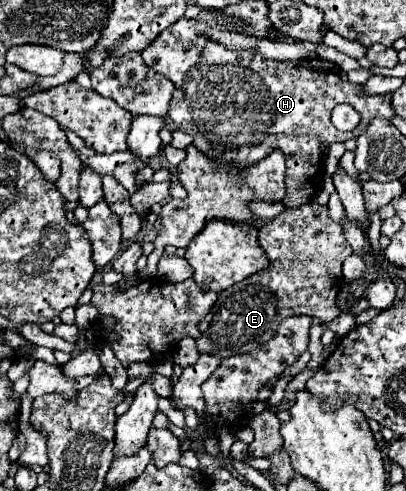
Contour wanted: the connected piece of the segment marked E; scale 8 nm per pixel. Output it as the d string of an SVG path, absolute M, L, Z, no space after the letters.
M313 202L299 208L287 208L259 228L259 244L269 256L269 268L219 294L213 310L199 324L199 352L217 354L219 358L245 354L259 346L257 340L267 342L273 338L279 320L307 314L331 322L341 314L335 306L337 288L341 290L341 264L353 254L353 248L345 242L341 226L329 218L327 206Z

